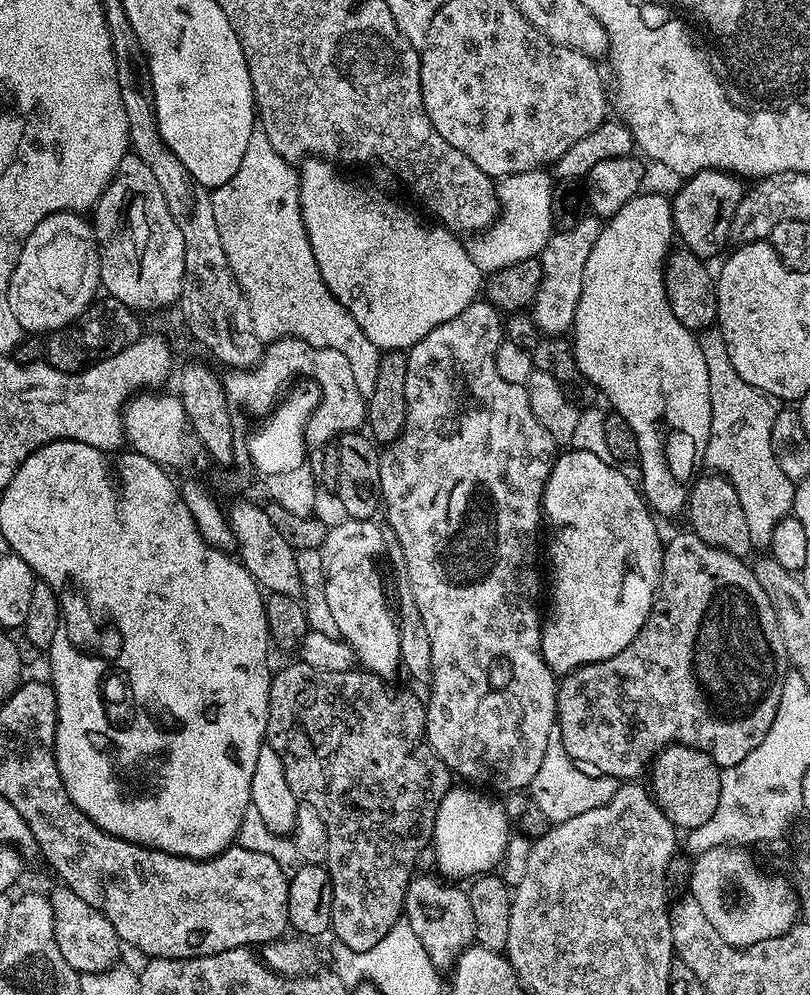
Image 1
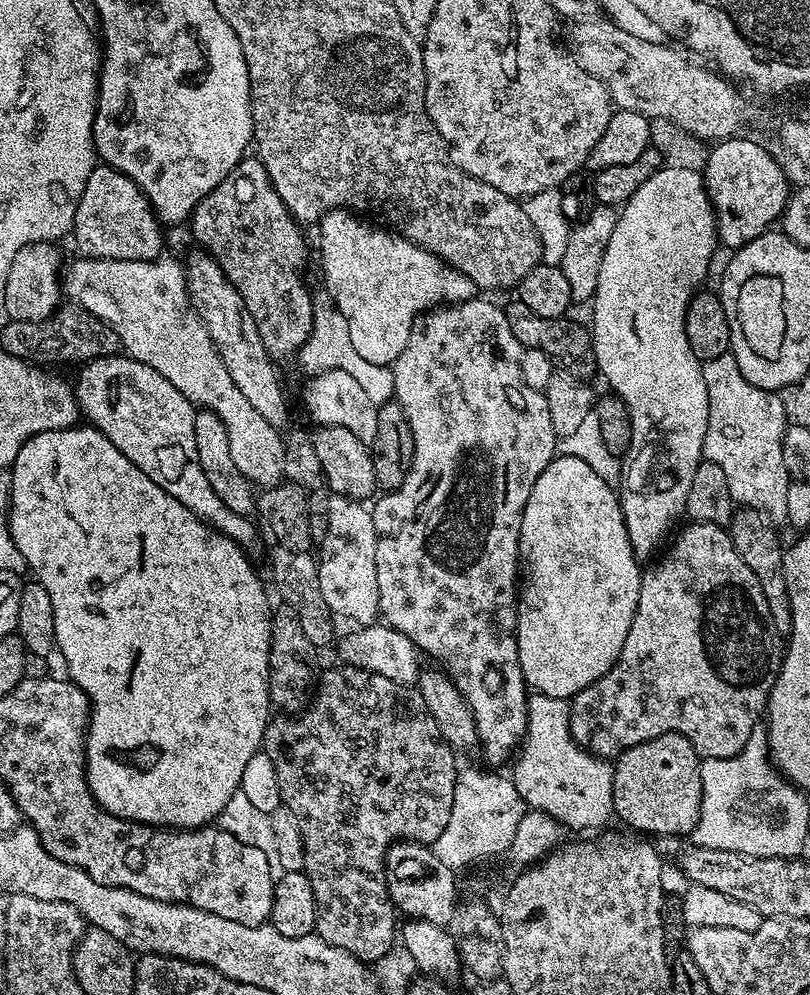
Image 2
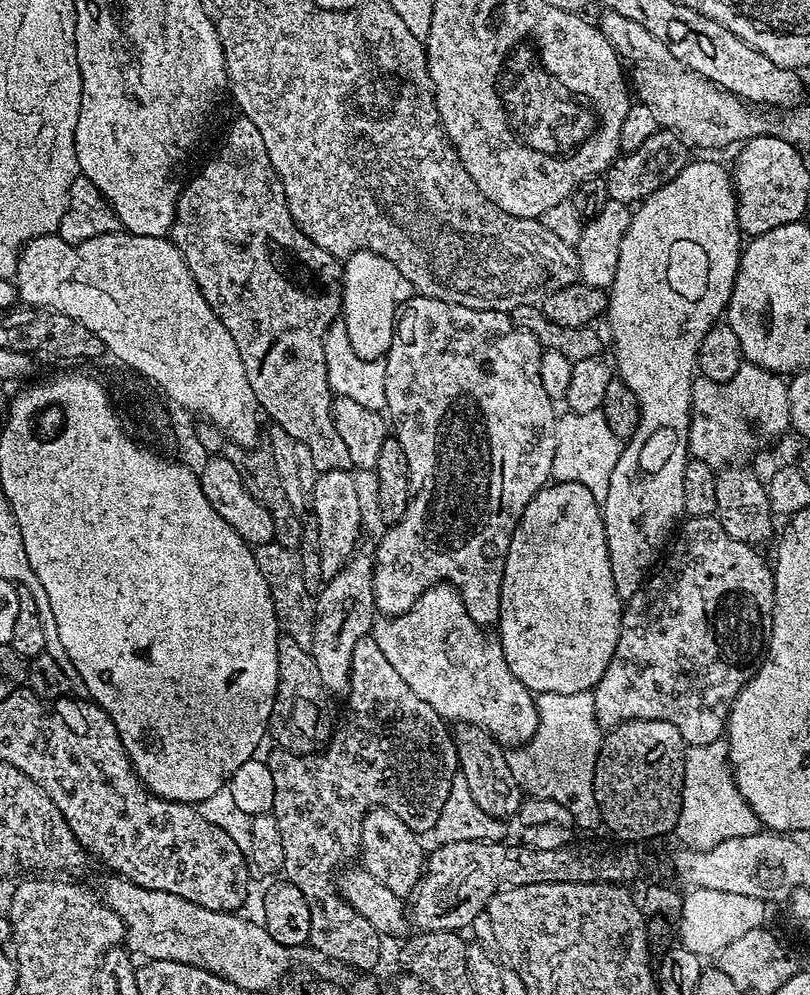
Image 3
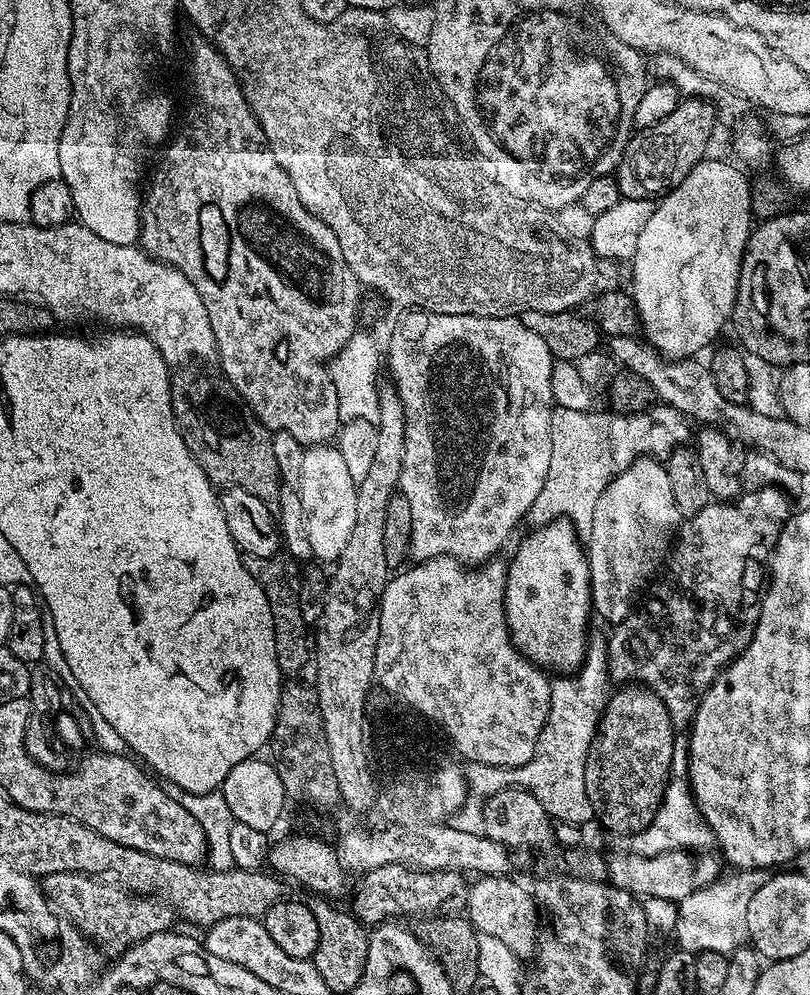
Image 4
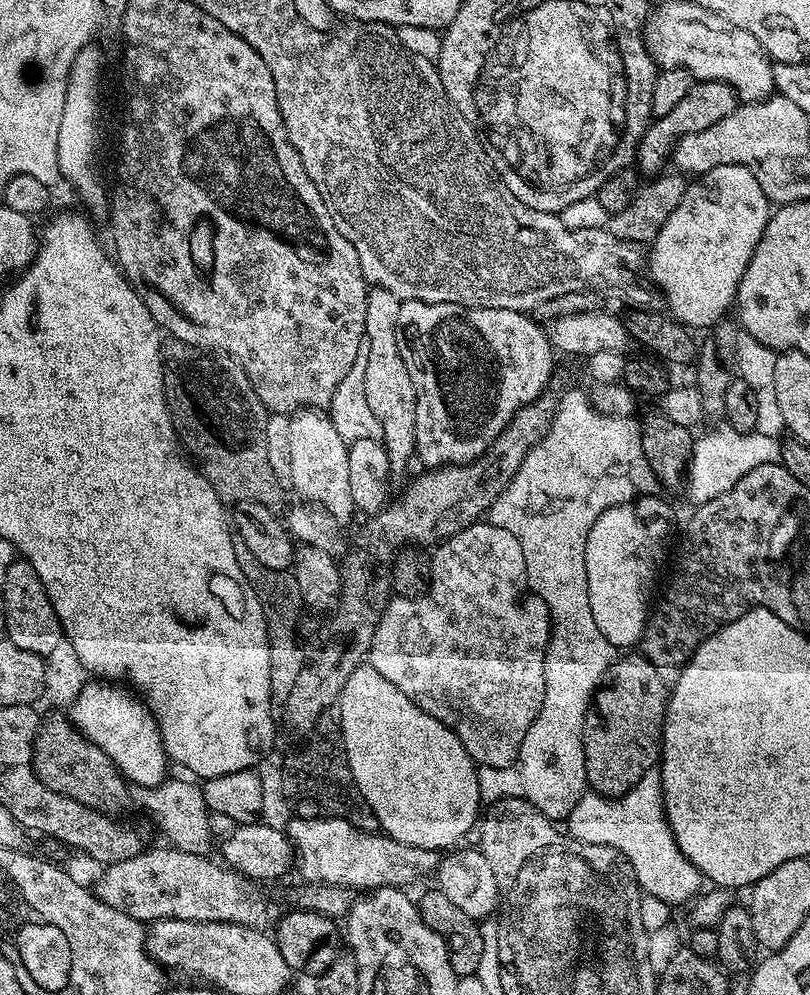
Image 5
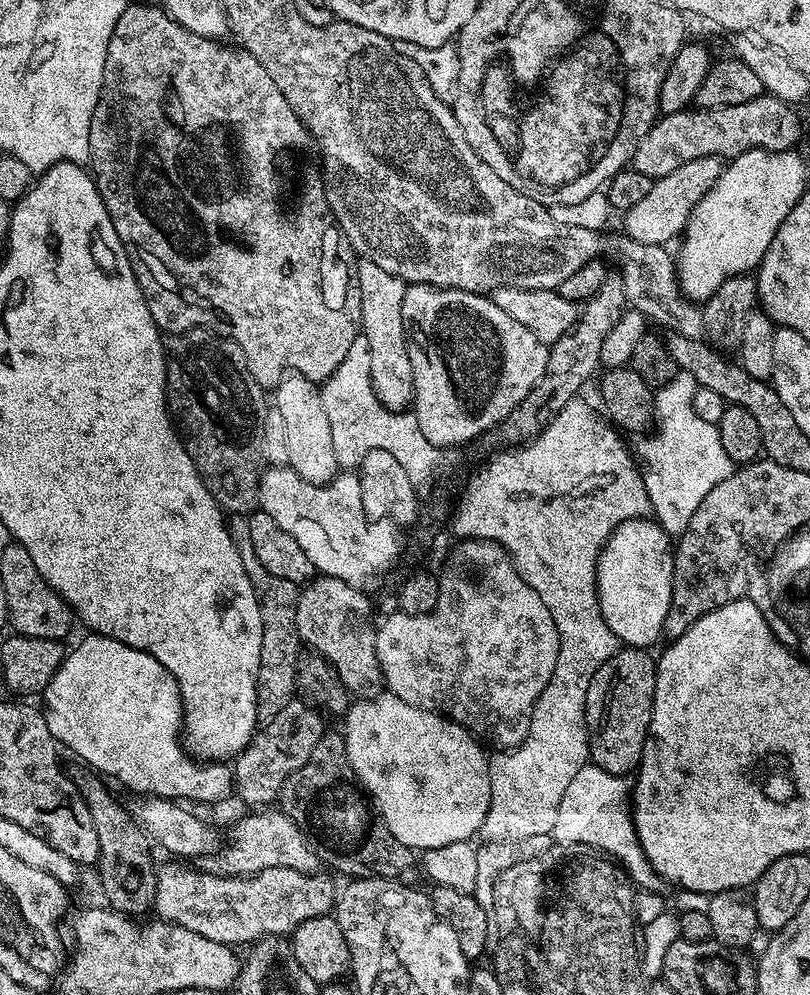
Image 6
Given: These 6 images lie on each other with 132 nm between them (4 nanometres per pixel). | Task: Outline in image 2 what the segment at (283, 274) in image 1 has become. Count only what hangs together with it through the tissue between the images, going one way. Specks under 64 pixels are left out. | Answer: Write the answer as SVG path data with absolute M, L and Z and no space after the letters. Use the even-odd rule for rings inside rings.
M326 290L313 291L312 335L300 347L298 353L299 360L301 366L308 371L308 374L319 374L321 372L329 372L330 370L346 370L346 374L354 377L358 382L358 386L362 386L362 390L366 390L367 396L370 397L370 402L374 402L377 406L389 403L393 399L394 374L392 373L391 367L387 364L371 364L370 362L366 362L366 358L358 355L358 350L354 350L354 342L350 342L350 326L346 326L346 318L342 318L342 310L336 308L335 302L333 302L330 294Z

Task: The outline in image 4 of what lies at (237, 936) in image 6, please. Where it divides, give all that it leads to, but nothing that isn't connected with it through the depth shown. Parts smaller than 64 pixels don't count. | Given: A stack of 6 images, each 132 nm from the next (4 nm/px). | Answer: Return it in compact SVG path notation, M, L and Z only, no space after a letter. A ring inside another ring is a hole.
M81 872L50 874L43 877L42 887L54 901L55 907L65 917L71 918L76 927L88 937L93 945L99 946L101 949L104 947L106 951L112 952L111 954L124 952L127 948L142 942L148 936L153 936L155 932L167 932L173 927L174 913L167 904L151 896L137 896L135 892L130 892L127 888L122 888L119 884L109 882L104 878L83 876Z

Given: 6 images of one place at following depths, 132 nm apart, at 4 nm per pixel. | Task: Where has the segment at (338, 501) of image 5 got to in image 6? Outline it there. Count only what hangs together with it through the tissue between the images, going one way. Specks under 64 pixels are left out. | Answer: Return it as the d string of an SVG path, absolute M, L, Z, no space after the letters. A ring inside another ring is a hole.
M288 374L274 389L274 405L282 412L286 422L286 445L289 451L287 467L311 484L326 484L337 475L334 438L330 438L330 422L322 410L319 387L305 376Z

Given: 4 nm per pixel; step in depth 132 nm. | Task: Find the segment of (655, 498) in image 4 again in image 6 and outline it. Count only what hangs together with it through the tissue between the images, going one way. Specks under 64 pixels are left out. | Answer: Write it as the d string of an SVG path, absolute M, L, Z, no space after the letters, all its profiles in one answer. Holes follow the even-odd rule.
M624 518L620 524L604 540L604 548L596 559L596 593L602 610L602 618L606 618L606 626L614 630L617 641L629 648L651 649L656 639L661 639L664 623L672 601L672 566L674 552L668 543L670 537L661 524L652 518Z

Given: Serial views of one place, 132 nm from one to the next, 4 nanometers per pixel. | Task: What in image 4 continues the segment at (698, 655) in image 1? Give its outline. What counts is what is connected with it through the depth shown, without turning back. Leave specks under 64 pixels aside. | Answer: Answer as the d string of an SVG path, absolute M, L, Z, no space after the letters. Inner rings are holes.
M754 488L738 495L734 502L709 502L705 508L698 510L698 514L687 517L678 529L674 547L670 552L670 559L666 564L668 580L662 581L653 590L652 597L645 602L644 608L637 607L621 624L617 624L611 629L612 637L609 635L606 640L609 677L613 681L620 680L616 682L639 682L643 687L652 689L652 692L658 694L658 698L662 698L662 702L668 707L673 725L691 725L692 716L696 713L696 708L700 704L700 697L703 696L705 690L716 681L717 676L743 652L745 646L754 638L756 629L752 626L752 612L748 612L748 608L740 608L740 572L744 572L744 556L748 556L748 548L752 548L752 544L770 544L775 548L776 540L790 515L788 500L789 497L781 492L779 488Z

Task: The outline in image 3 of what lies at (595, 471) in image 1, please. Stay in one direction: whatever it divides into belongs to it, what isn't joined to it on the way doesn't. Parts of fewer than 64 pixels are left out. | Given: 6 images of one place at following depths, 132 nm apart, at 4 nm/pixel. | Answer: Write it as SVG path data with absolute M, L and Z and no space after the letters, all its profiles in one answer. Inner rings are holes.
M552 482L539 492L534 498L530 498L530 502L526 506L526 510L522 510L522 518L517 522L514 534L510 538L510 550L506 550L506 566L502 574L502 594L500 595L500 618L498 621L498 639L502 646L502 654L506 658L506 666L510 666L510 674L514 674L514 678L518 678L518 682L522 682L522 686L526 686L534 694L545 692L546 694L578 694L579 692L592 692L596 683L602 678L602 674L606 674L606 666L610 666L610 658L614 654L614 650L618 646L618 638L620 637L620 617L622 615L622 601L618 590L614 586L614 574L610 570L610 554L608 553L608 543L606 542L606 530L604 529L604 513L602 511L601 501L594 498L594 494L586 486L582 486L578 482Z

